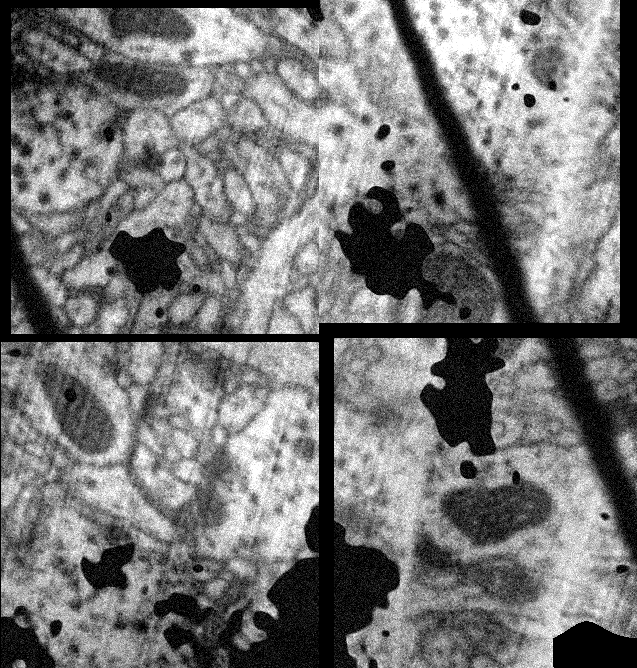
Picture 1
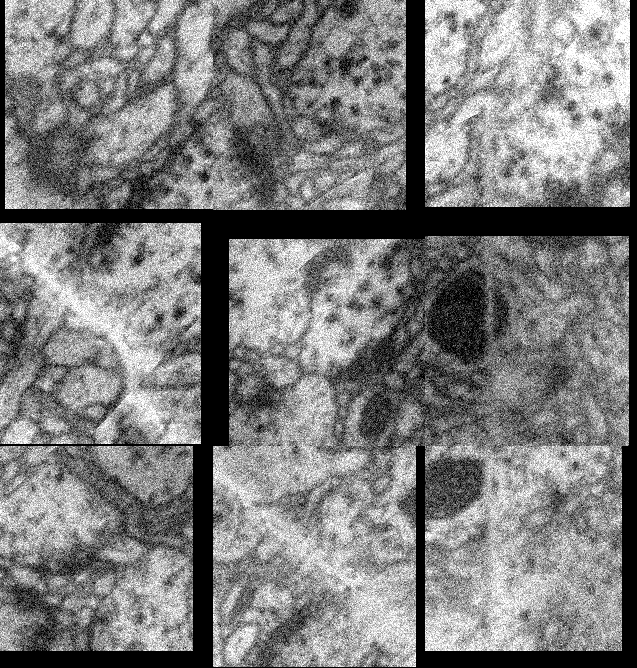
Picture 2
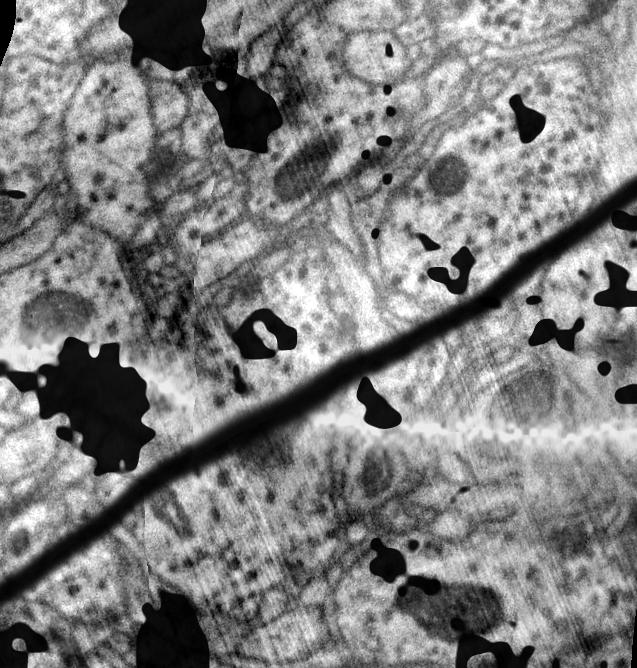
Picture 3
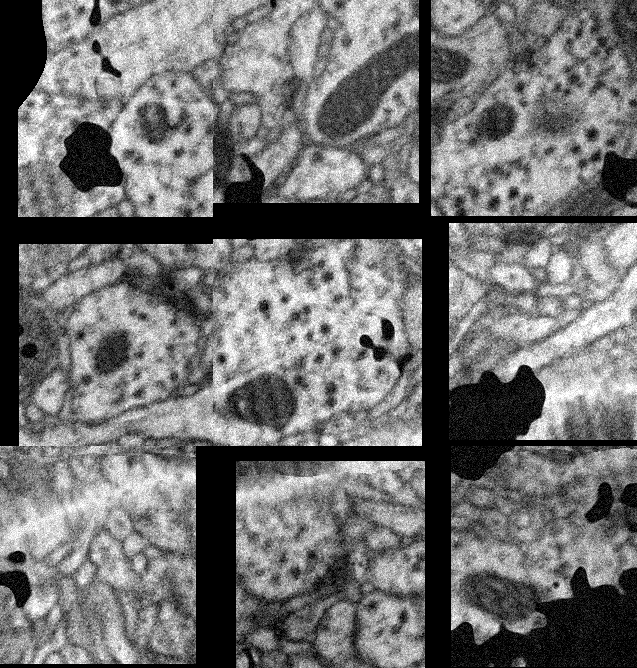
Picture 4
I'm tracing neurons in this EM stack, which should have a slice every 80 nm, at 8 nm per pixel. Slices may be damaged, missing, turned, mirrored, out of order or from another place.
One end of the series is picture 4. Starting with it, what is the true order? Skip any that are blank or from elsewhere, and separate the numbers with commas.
4, 1, 3, 2

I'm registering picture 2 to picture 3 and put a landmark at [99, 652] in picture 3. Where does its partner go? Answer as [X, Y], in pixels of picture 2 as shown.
[61, 594]

